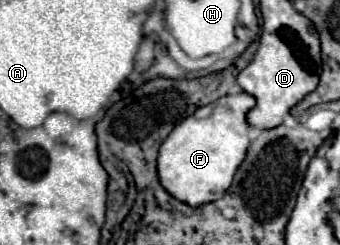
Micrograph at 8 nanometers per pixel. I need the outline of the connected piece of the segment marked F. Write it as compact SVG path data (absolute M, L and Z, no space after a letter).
M246 92L222 96L216 102L202 106L196 114L178 124L162 142L158 154L158 176L162 186L188 206L202 206L220 200L248 152L248 120L246 114L256 106L256 98Z

